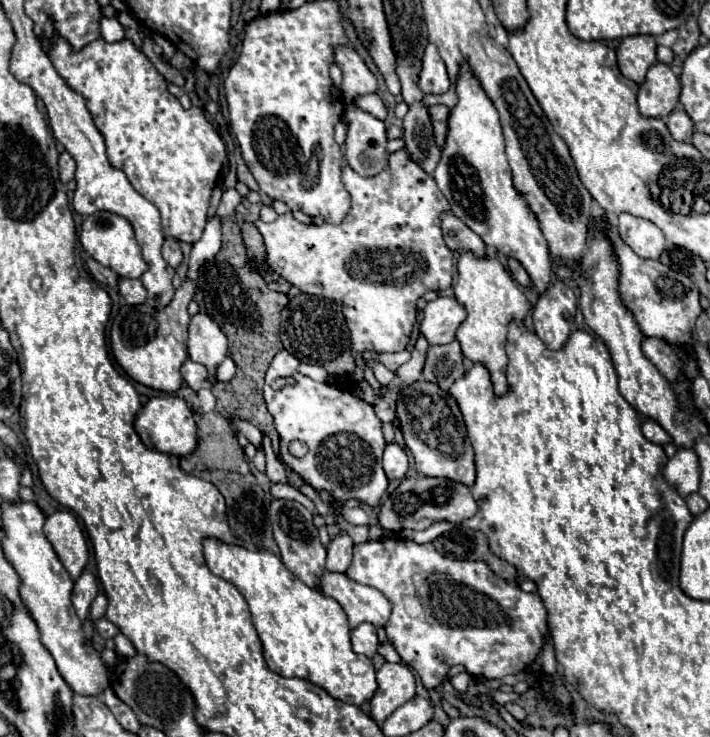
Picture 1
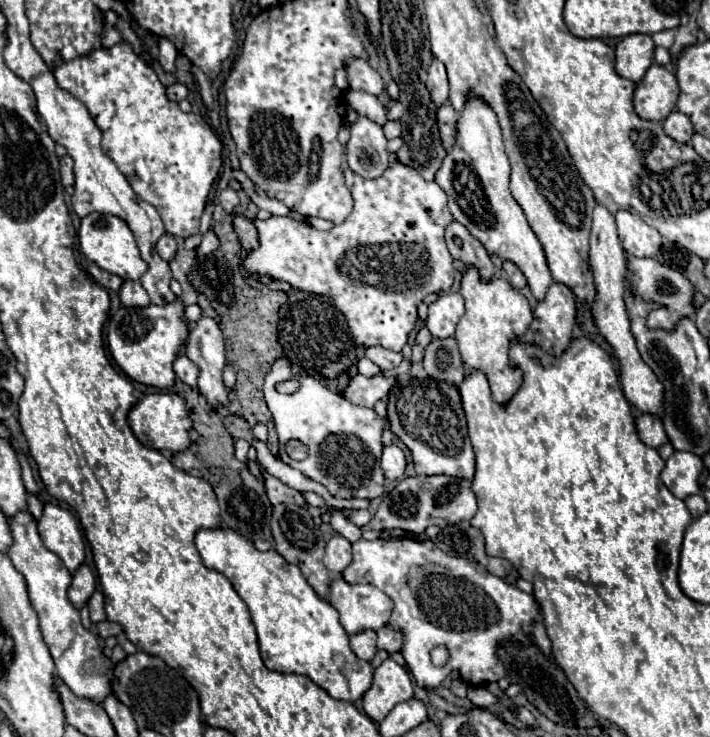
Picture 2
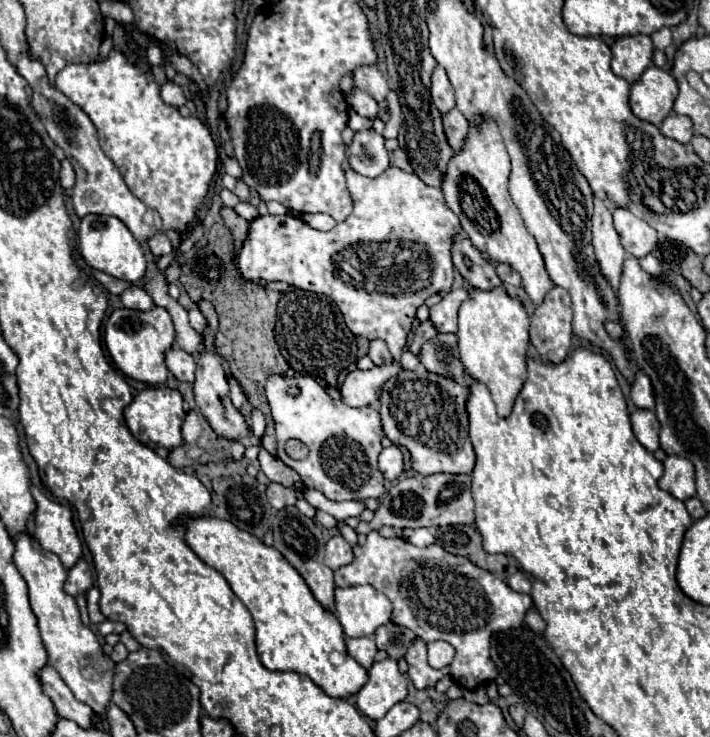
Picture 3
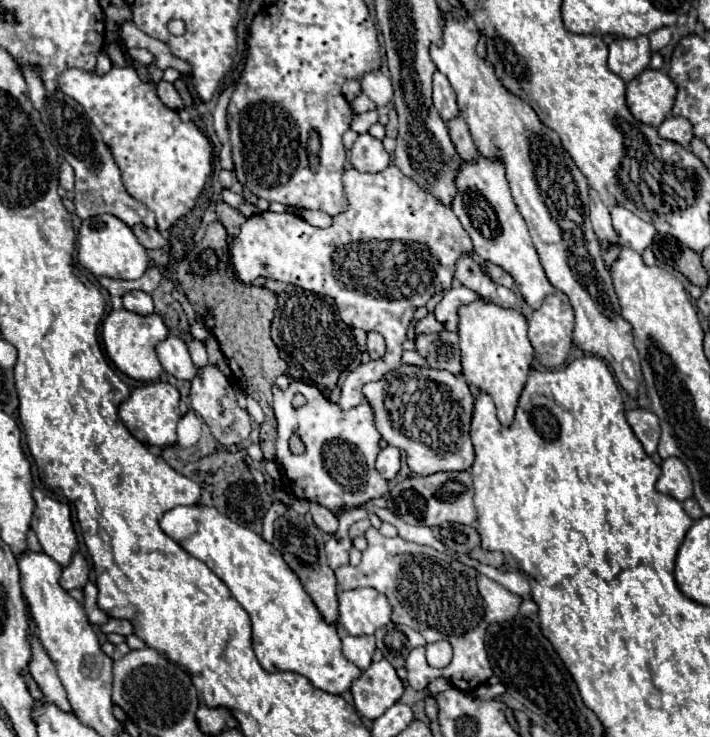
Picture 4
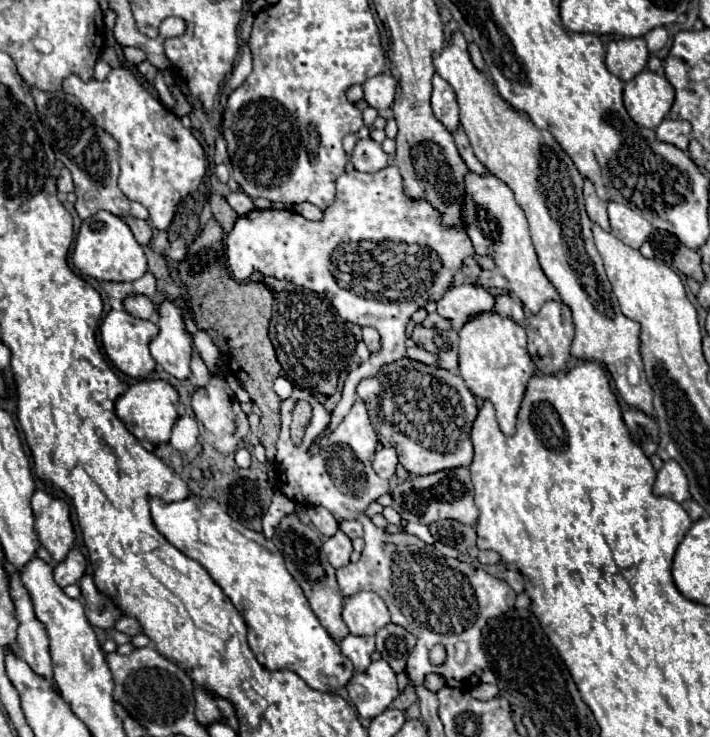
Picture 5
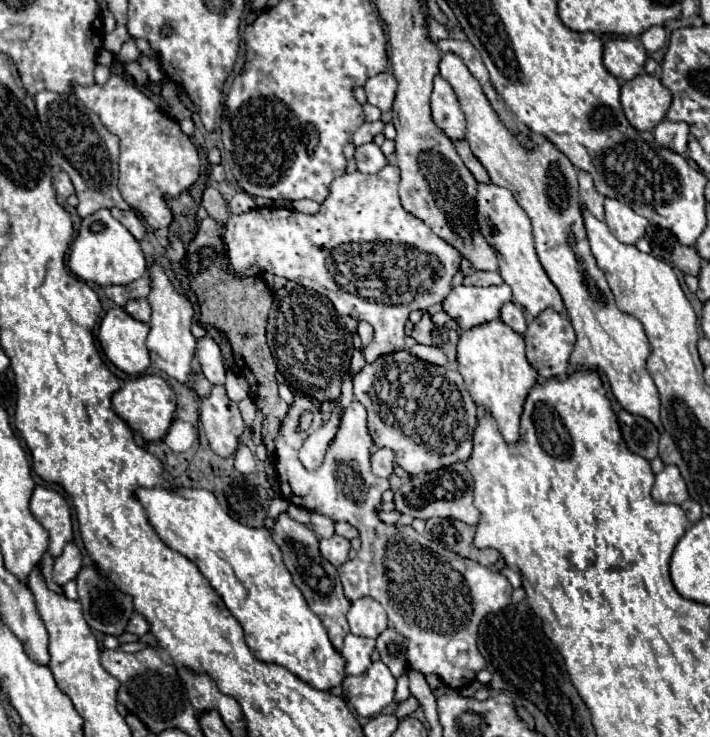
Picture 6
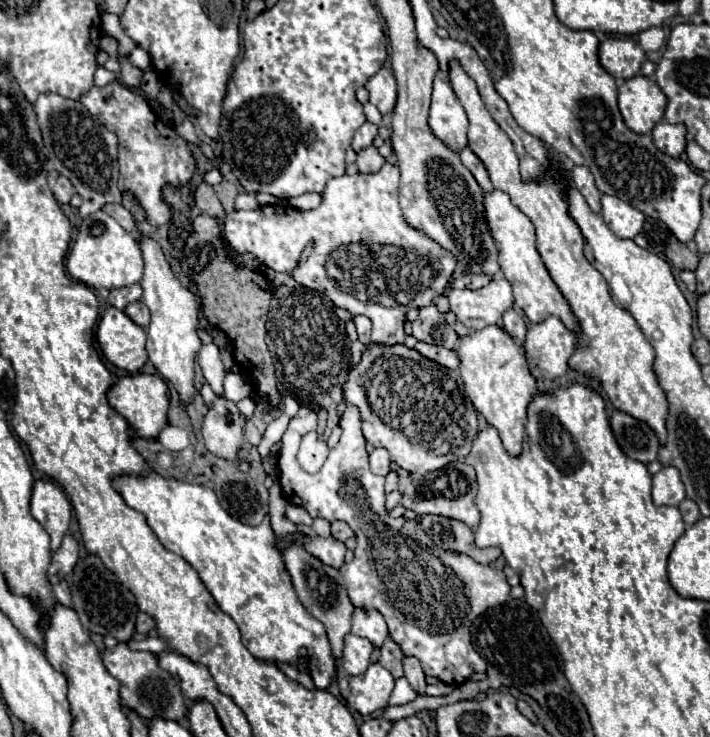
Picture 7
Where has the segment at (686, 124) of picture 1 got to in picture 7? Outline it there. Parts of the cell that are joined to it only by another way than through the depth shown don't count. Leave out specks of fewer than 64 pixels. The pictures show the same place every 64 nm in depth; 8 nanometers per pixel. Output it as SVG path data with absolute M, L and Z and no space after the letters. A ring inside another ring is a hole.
M658 122L652 130L652 140L662 150L664 154L678 158L686 150L686 132L682 124L668 124L668 122Z

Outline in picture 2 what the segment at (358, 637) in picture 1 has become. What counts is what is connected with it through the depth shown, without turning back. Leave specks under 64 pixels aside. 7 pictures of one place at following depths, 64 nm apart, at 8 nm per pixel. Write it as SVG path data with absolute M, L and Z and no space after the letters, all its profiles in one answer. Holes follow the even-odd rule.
M366 630L362 634L352 636L350 638L350 648L360 660L370 662L374 658L374 654L376 654L376 632Z

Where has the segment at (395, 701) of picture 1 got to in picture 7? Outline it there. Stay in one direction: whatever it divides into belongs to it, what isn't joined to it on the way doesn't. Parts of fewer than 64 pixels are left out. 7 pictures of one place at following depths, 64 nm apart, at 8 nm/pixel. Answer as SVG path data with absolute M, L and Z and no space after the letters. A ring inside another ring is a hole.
M370 664L370 668L362 676L350 676L346 672L340 672L338 686L340 696L346 700L346 704L362 716L368 716L388 706L394 678L380 664Z

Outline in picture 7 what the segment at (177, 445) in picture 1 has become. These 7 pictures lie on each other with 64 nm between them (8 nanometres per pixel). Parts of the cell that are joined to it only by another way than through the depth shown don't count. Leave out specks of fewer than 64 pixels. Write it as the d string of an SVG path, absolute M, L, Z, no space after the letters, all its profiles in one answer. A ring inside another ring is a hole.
M142 372L122 376L110 386L106 396L108 396L108 404L128 420L136 436L156 438L158 432L166 426L166 412L168 412L170 400L168 400L168 386L160 376L142 374Z

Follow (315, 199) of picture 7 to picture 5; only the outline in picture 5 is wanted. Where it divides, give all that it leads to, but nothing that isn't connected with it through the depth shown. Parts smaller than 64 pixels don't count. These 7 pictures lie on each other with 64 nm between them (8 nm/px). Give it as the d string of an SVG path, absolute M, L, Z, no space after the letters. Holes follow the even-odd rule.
M302 202L302 204L294 204L294 210L302 216L306 216L308 220L320 220L322 216L322 210L316 208L314 204L308 204L308 202Z

